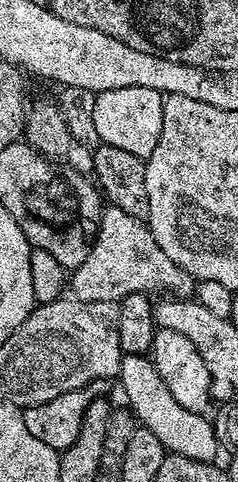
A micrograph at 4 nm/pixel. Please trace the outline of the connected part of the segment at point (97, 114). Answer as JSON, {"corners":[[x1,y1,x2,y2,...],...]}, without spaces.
{"corners":[[129,87,128,89,108,89,97,92,94,96,94,108,92,118,96,121,96,133,102,143,116,145,116,149,124,149,128,153,136,153,136,157,147,159,156,149,156,141,160,141,160,129,164,125,164,96,156,89,140,89]]}

